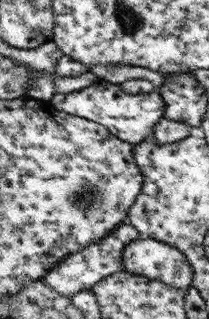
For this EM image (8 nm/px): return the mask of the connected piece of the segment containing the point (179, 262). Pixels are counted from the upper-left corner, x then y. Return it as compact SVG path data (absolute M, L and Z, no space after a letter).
M148 238L131 242L122 261L127 272L159 279L180 289L193 286L193 265L183 251L166 242Z

